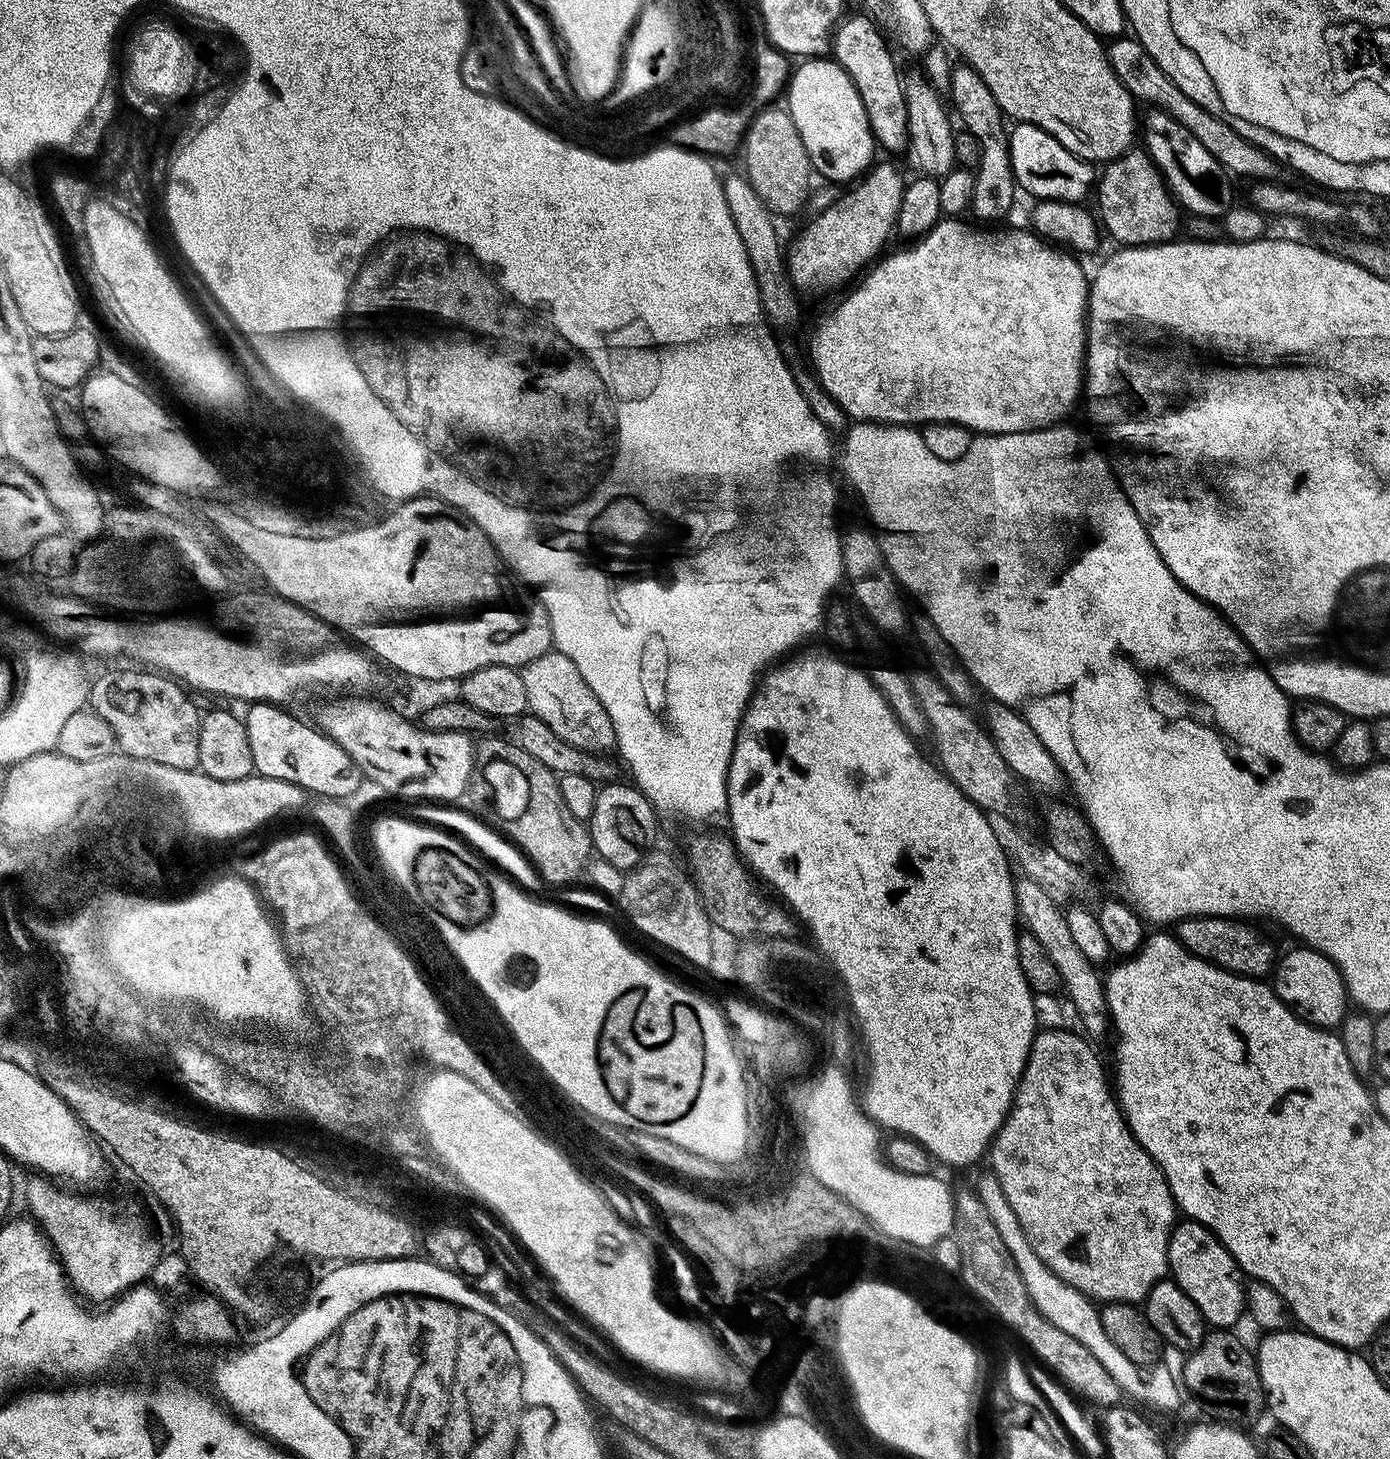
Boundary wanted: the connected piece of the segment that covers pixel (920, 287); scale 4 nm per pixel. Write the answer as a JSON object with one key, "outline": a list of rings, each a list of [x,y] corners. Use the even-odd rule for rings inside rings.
{"outline":[[[960,218],[941,219],[930,231],[909,243],[912,245],[905,252],[889,251],[883,258],[877,259],[843,293],[845,296],[813,326],[812,337],[808,340],[808,356],[812,359],[811,375],[819,381],[822,390],[841,407],[849,421],[905,426],[961,424],[973,434],[1029,434],[1028,432],[1040,432],[1043,428],[1054,427],[1059,420],[1066,419],[1075,410],[1076,403],[1082,400],[1082,389],[1086,384],[1084,349],[1088,347],[1089,273],[1084,273],[1084,268],[1075,260],[1075,255],[1053,246],[1032,230],[1019,232],[1012,228],[1009,232],[983,232],[980,228],[963,224],[964,222]]]}

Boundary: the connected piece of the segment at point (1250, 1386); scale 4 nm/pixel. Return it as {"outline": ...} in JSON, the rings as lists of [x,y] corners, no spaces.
{"outline":[[[1212,1330],[1196,1351],[1187,1353],[1182,1372],[1182,1384],[1196,1396],[1216,1407],[1221,1421],[1240,1422],[1252,1420],[1266,1408],[1264,1387],[1260,1381],[1260,1365],[1257,1364],[1253,1349],[1247,1348],[1232,1330]]]}

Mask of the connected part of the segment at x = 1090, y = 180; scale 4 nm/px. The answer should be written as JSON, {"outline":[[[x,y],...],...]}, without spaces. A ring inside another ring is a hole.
{"outline":[[[1023,122],[1015,125],[1016,129],[1007,133],[1009,158],[1012,160],[1012,170],[1015,181],[1021,189],[1024,188],[1037,201],[1056,200],[1063,202],[1083,201],[1084,195],[1091,193],[1094,188],[1093,165],[1086,160],[1079,160],[1058,138],[1046,134],[1033,124]]]}

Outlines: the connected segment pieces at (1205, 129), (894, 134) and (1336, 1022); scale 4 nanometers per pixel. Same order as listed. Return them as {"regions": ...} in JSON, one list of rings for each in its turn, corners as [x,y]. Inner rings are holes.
{"regions":[[[[1120,36],[1113,39],[1106,48],[1108,61],[1116,77],[1123,82],[1131,95],[1141,103],[1148,102],[1151,107],[1168,112],[1186,130],[1190,130],[1194,138],[1206,147],[1210,154],[1217,158],[1225,171],[1231,175],[1244,176],[1249,180],[1279,181],[1284,171],[1283,165],[1260,147],[1254,146],[1249,140],[1242,138],[1232,127],[1231,123],[1217,113],[1207,111],[1201,104],[1194,102],[1188,95],[1183,94],[1178,86],[1165,74],[1152,58],[1140,41],[1135,37]]],[[[869,15],[841,19],[835,25],[830,40],[830,52],[837,64],[850,74],[858,90],[858,98],[866,106],[866,118],[870,122],[872,136],[877,145],[888,152],[900,152],[909,147],[907,102],[904,100],[905,85],[896,69],[896,60],[890,49],[884,45],[881,29]]],[[[1296,946],[1293,952],[1285,956],[1283,953],[1270,977],[1270,987],[1289,1010],[1316,1028],[1339,1029],[1350,1015],[1348,985],[1344,983],[1338,966],[1328,956],[1323,956],[1313,948]]]]}

